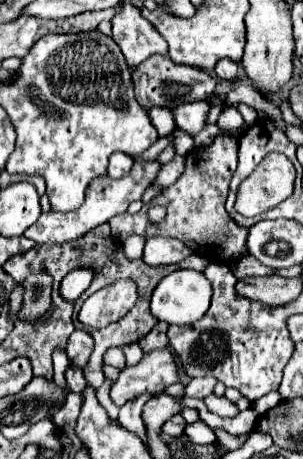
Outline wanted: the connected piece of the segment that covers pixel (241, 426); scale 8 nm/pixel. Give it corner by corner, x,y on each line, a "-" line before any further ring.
178,396
178,402
186,408
194,408
198,410
198,416
202,422
206,422
210,428
222,428
226,430
228,434
234,434
234,436
242,436
242,434
250,434
258,422
258,412
250,406
246,408
244,412
240,412
238,416
234,418
220,418
212,412
208,412
208,408
204,406
202,400
196,400
196,398
190,398
190,396

